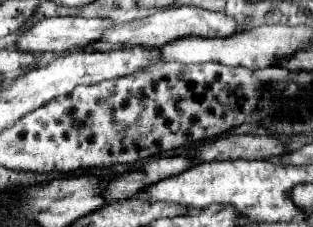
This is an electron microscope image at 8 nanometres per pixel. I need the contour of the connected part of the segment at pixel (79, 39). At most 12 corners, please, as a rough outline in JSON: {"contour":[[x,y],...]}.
{"contour":[[83,17],[39,19],[17,47],[65,53],[95,43],[111,23]]}

